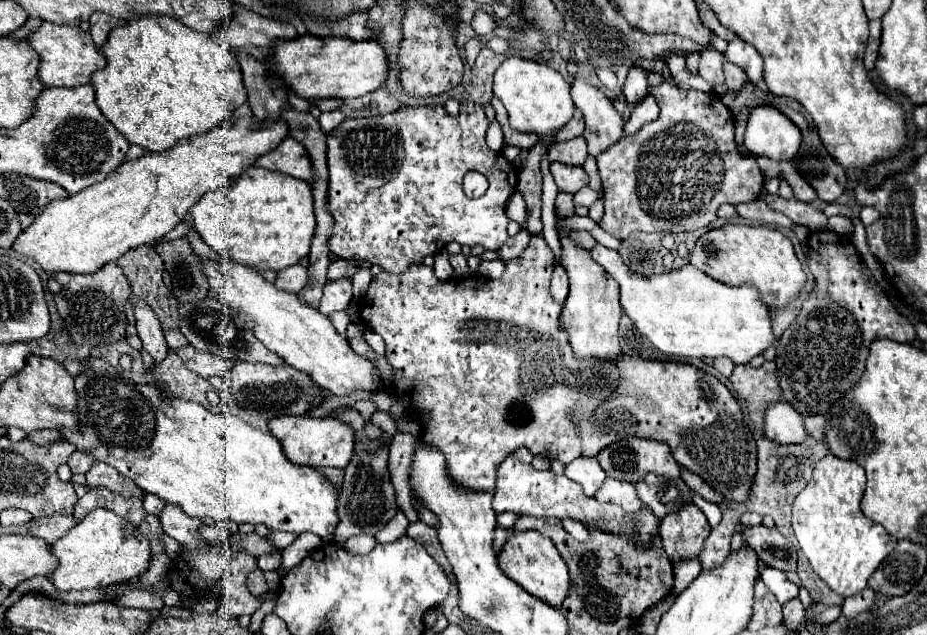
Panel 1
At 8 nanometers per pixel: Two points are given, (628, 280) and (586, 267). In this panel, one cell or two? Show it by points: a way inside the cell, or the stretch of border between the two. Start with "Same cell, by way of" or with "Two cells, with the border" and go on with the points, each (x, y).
Two cells, with the border (589, 251), (593, 261), (599, 263), (605, 269), (606, 274), (609, 274), (617, 281), (620, 290), (620, 304), (624, 314)

